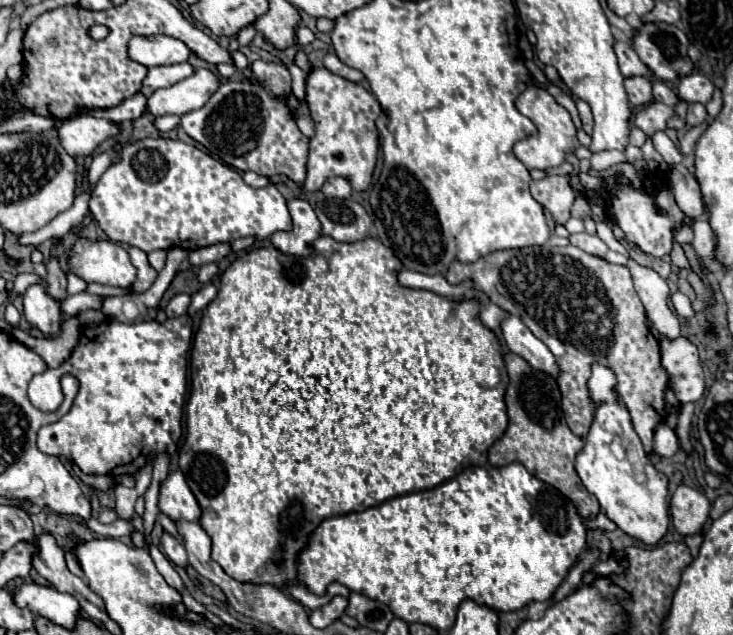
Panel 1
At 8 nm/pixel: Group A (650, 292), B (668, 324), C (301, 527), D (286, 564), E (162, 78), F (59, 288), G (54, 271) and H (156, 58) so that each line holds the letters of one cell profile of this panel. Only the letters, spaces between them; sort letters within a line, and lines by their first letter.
A B
C D
E
F G
H

